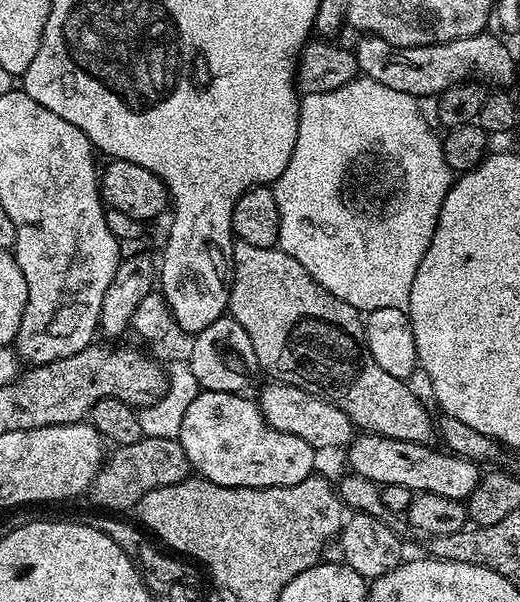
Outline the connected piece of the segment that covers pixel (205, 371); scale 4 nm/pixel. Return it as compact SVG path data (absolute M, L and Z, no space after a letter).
M230 314L219 316L206 330L195 333L191 337L192 349L186 354L186 361L199 387L205 392L247 393L256 372L261 371L258 358L254 354L254 346L250 346L250 334L238 326L238 322Z

